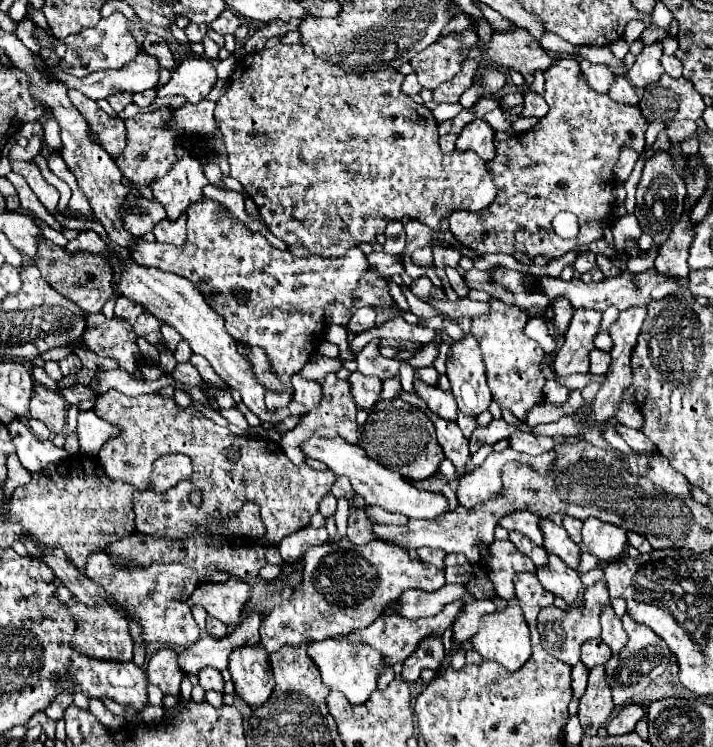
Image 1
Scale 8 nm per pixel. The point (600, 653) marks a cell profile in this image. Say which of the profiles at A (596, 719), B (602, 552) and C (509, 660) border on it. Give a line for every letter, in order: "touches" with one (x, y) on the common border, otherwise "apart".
A: touches (596, 666)
B: apart
C: apart

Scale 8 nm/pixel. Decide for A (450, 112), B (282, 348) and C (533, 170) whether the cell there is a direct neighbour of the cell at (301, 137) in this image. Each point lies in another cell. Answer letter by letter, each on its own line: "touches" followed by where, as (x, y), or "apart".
A: touches (434, 116)
B: touches (321, 255)
C: touches (488, 204)

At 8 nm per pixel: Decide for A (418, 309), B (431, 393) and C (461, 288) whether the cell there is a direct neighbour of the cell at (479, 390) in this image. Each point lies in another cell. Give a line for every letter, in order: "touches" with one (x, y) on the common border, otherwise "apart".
A: apart
B: touches (454, 399)
C: apart

